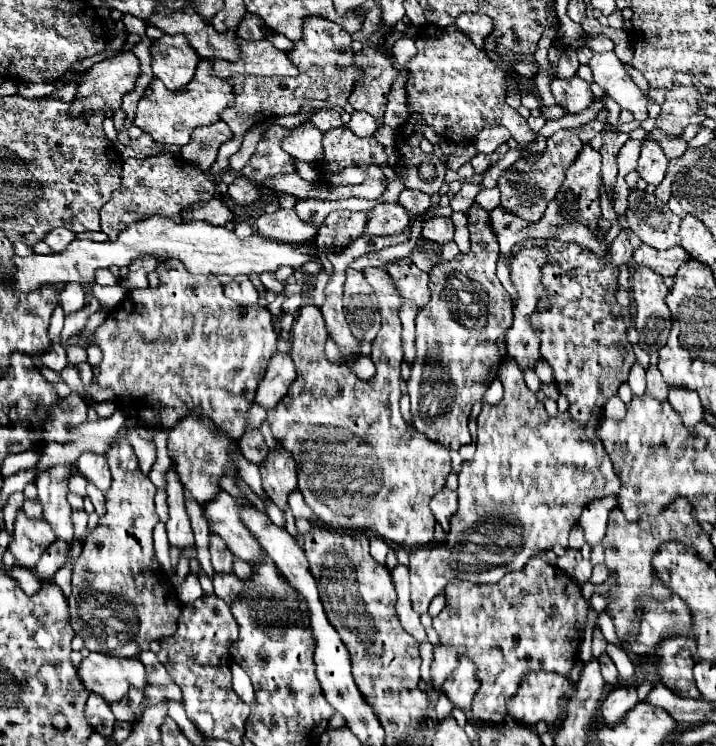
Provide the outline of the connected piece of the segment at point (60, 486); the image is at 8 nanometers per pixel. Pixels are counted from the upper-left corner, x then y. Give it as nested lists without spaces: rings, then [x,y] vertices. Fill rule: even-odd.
[[[55,465],[47,471],[53,473],[53,477],[45,477],[45,473],[39,475],[35,481],[39,489],[39,501],[43,505],[43,519],[51,525],[57,539],[63,539],[71,545],[73,541],[73,523],[71,523],[71,507],[67,503],[67,477],[71,475],[75,465]]]

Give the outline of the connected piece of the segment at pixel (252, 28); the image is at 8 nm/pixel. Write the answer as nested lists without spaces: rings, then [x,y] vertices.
[[[247,13],[237,27],[237,35],[241,39],[263,39],[267,35],[267,27],[263,19],[259,19],[259,15]]]

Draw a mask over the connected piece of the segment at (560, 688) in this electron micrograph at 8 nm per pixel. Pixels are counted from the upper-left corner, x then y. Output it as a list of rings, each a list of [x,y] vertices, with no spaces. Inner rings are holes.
[[[529,671],[521,679],[519,691],[511,701],[509,715],[527,725],[547,721],[547,725],[553,727],[557,721],[561,721],[561,703],[569,701],[575,691],[577,685],[563,675]]]

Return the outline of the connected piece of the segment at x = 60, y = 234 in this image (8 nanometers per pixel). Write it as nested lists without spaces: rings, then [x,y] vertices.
[[[57,227],[57,229],[53,229],[53,231],[45,237],[45,243],[47,243],[55,253],[61,253],[73,239],[75,239],[75,233],[73,233],[73,231],[67,231],[65,227]]]

